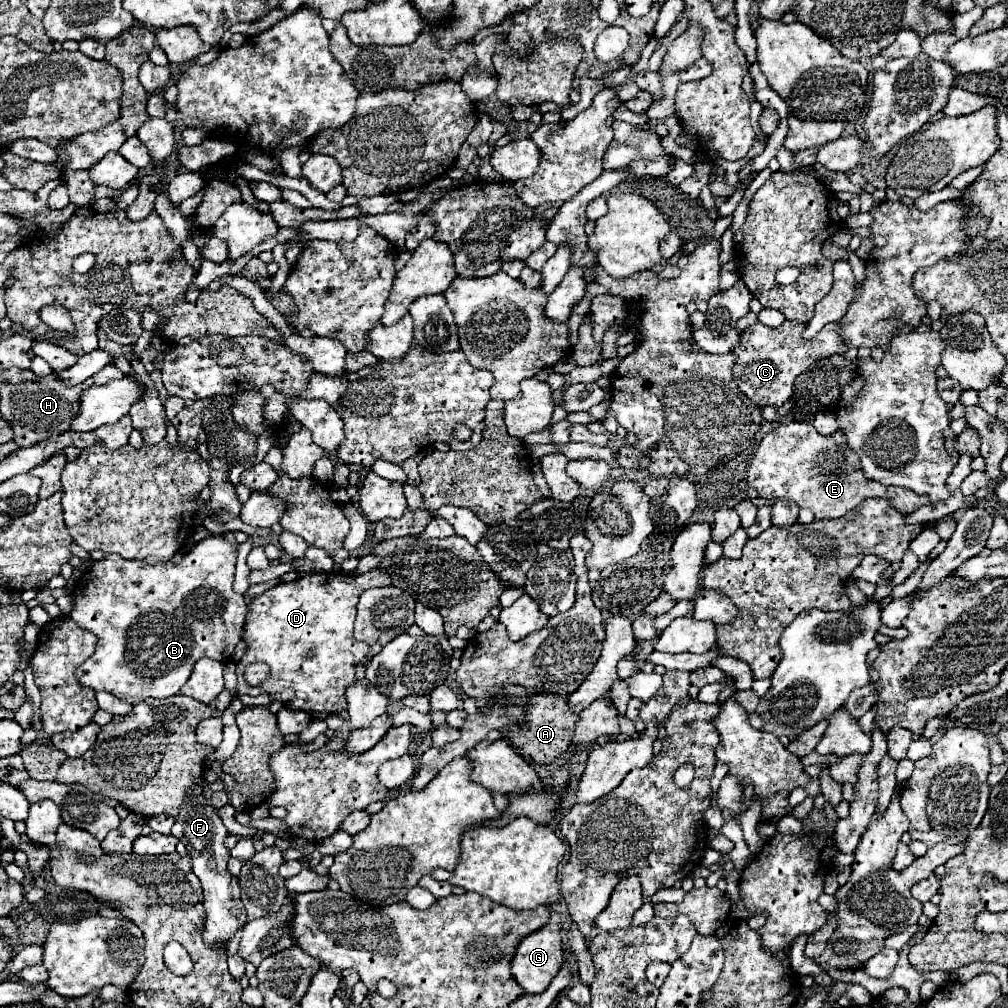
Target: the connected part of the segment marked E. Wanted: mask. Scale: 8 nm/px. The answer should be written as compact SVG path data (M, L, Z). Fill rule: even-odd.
M812 421L782 424L774 432L766 434L752 458L746 480L762 498L792 500L800 508L810 508L814 518L846 516L866 498L886 498L904 514L910 514L930 502L926 496L910 492L908 488L882 486L874 480L866 480L858 456L850 452L848 446L836 444L832 436L818 434Z

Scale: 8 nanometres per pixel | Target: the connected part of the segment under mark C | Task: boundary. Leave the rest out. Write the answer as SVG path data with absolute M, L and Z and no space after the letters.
M760 322L746 328L742 332L742 344L734 350L736 366L734 378L740 384L740 390L750 396L750 400L764 408L764 406L782 406L792 396L794 378L800 376L814 360L844 354L848 350L844 338L840 336L838 324L828 324L816 338L804 340L802 332L804 326L796 322L784 322L778 328L768 328Z

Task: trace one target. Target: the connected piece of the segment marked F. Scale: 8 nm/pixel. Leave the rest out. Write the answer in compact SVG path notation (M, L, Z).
M200 778L200 782L188 790L188 794L184 796L184 804L180 806L180 812L172 826L172 834L180 842L186 844L188 854L192 858L192 870L202 882L204 908L206 908L204 940L206 940L206 944L216 944L216 942L228 942L232 938L232 934L240 926L246 924L246 908L242 904L238 878L228 872L230 850L224 844L228 832L226 832L220 816L216 814L216 810L204 798L206 790L208 790L208 784L204 778Z

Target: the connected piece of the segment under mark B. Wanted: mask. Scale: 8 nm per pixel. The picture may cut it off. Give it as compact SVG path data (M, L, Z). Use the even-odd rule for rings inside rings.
M212 536L190 550L180 564L146 564L146 560L126 560L118 554L106 554L104 560L94 562L78 580L74 610L70 612L70 618L80 628L88 628L98 638L96 652L76 668L78 684L94 692L110 692L122 702L138 704L150 696L176 696L202 656L228 662L242 638L242 626L248 614L244 598L232 590L236 556L238 548L226 536Z

